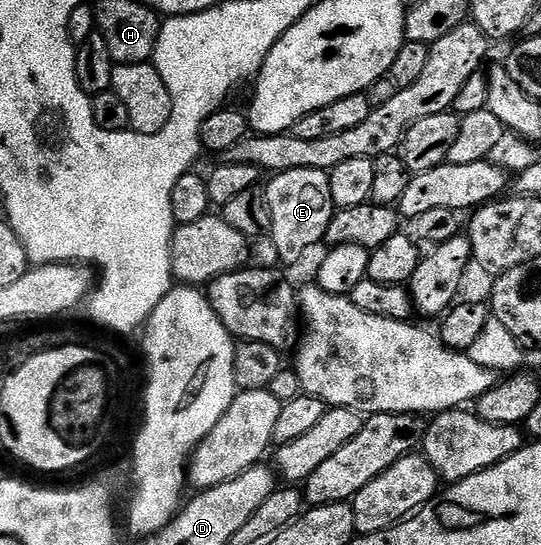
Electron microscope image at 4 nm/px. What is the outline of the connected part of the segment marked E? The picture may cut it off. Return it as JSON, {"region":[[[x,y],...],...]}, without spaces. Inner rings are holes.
{"region":[[[287,170],[276,173],[270,184],[264,185],[271,214],[271,241],[277,256],[285,264],[297,264],[313,247],[324,241],[333,221],[329,172],[323,170]]]}

